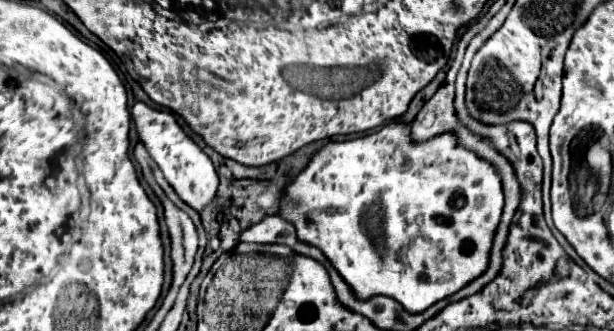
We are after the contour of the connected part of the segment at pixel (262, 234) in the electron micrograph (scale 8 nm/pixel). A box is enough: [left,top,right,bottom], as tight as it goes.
[240,216,300,248]

